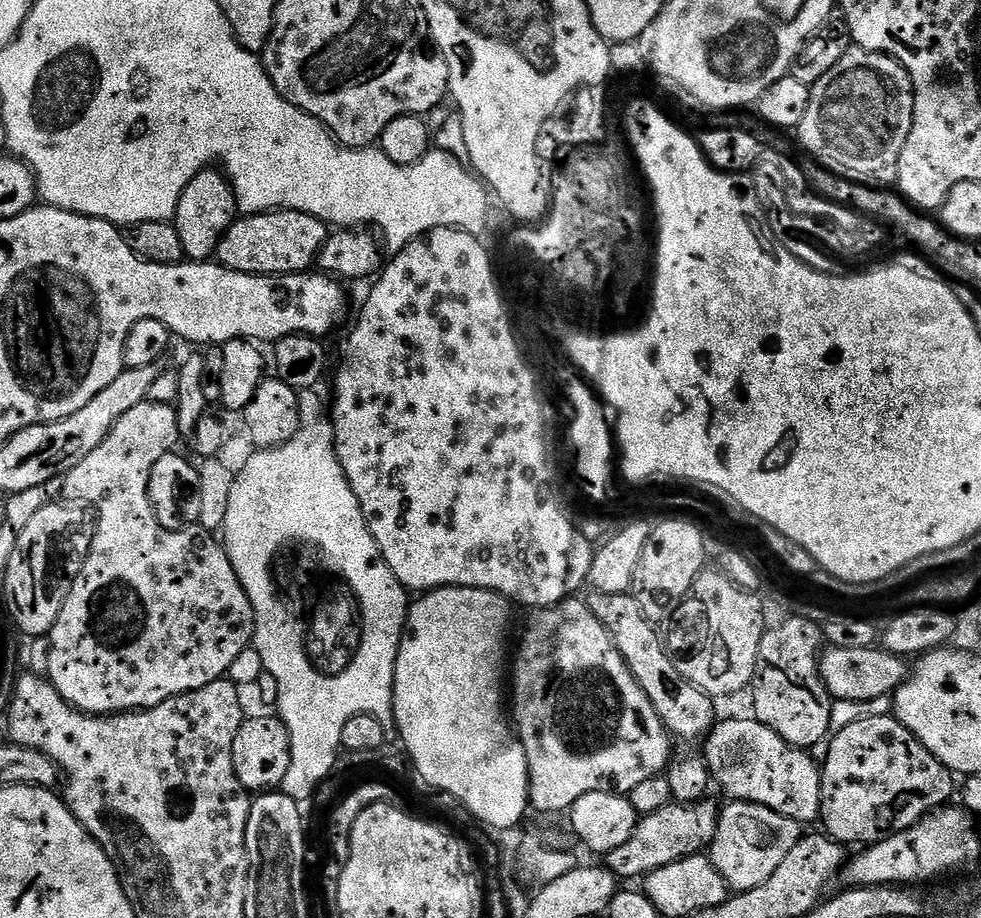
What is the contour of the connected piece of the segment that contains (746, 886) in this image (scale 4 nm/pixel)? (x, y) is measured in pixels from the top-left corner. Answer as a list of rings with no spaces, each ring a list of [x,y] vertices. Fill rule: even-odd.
[[[739,802],[727,806],[728,809],[725,807],[721,811],[716,832],[710,841],[710,859],[733,893],[749,892],[754,890],[754,886],[762,886],[762,882],[782,866],[782,858],[786,858],[786,854],[790,854],[800,841],[802,828],[795,820],[766,806]]]

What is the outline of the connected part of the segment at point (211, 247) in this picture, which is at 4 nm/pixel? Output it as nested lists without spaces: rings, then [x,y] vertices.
[[[215,167],[199,172],[190,182],[190,186],[182,190],[174,217],[185,257],[192,262],[211,261],[215,257],[216,247],[220,245],[220,239],[237,219],[236,195],[232,193],[229,177]]]

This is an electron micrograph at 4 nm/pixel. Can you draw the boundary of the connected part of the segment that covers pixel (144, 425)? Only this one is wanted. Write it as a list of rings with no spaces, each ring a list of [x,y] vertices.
[[[145,402],[134,406],[134,410],[129,410],[124,414],[120,421],[112,427],[110,434],[106,434],[103,442],[93,452],[86,454],[86,458],[82,458],[82,462],[78,462],[78,466],[74,466],[74,470],[70,470],[62,478],[64,482],[63,499],[93,509],[98,517],[96,536],[92,540],[86,562],[70,590],[70,598],[66,598],[66,606],[62,606],[62,614],[58,614],[58,622],[54,622],[52,631],[47,635],[49,668],[46,678],[54,686],[54,690],[58,690],[58,694],[62,694],[66,703],[71,704],[80,712],[86,712],[93,716],[111,716],[117,712],[139,712],[145,708],[158,706],[178,694],[186,694],[198,690],[202,686],[210,686],[210,682],[225,679],[231,664],[234,663],[234,658],[238,658],[238,654],[242,654],[242,650],[246,650],[251,645],[256,625],[254,610],[238,574],[234,574],[234,566],[230,562],[223,543],[213,533],[206,532],[199,526],[183,532],[166,530],[166,526],[162,526],[158,522],[152,509],[152,503],[148,497],[150,474],[154,470],[158,458],[173,451],[177,447],[175,444],[181,443],[181,440],[175,407],[171,404]]]

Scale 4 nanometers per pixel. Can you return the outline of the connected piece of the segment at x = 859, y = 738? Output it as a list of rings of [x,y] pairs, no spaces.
[[[889,714],[887,716],[875,716],[874,718],[862,718],[858,722],[850,722],[850,726],[846,726],[846,730],[835,733],[828,740],[828,753],[820,769],[819,823],[821,825],[824,824],[823,831],[838,844],[845,846],[851,846],[851,844],[860,844],[856,846],[877,844],[902,830],[906,830],[910,826],[914,826],[923,816],[929,816],[937,808],[945,807],[951,801],[948,799],[952,796],[952,780],[954,780],[954,773],[942,762],[938,762],[938,758],[934,758],[934,754],[930,754],[930,750],[923,748],[918,742],[918,738],[914,738],[914,734],[910,734],[910,730],[906,730],[906,726],[902,726],[902,722],[897,720],[895,715]]]

